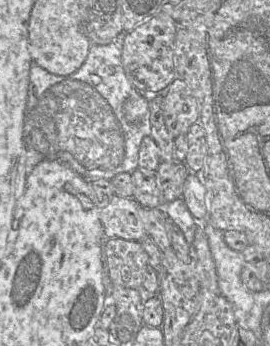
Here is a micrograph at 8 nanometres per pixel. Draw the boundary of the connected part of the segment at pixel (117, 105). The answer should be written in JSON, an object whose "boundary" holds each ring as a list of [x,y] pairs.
{"boundary":[[[123,30],[107,45],[91,44],[82,66],[69,76],[49,73],[38,64],[32,63],[23,132],[27,175],[44,159],[62,161],[88,181],[111,180],[117,174],[131,173],[138,168],[140,145],[146,136],[150,136],[151,129],[150,120],[134,125],[124,115],[126,99],[137,92],[128,80],[122,63],[126,34]]]}

